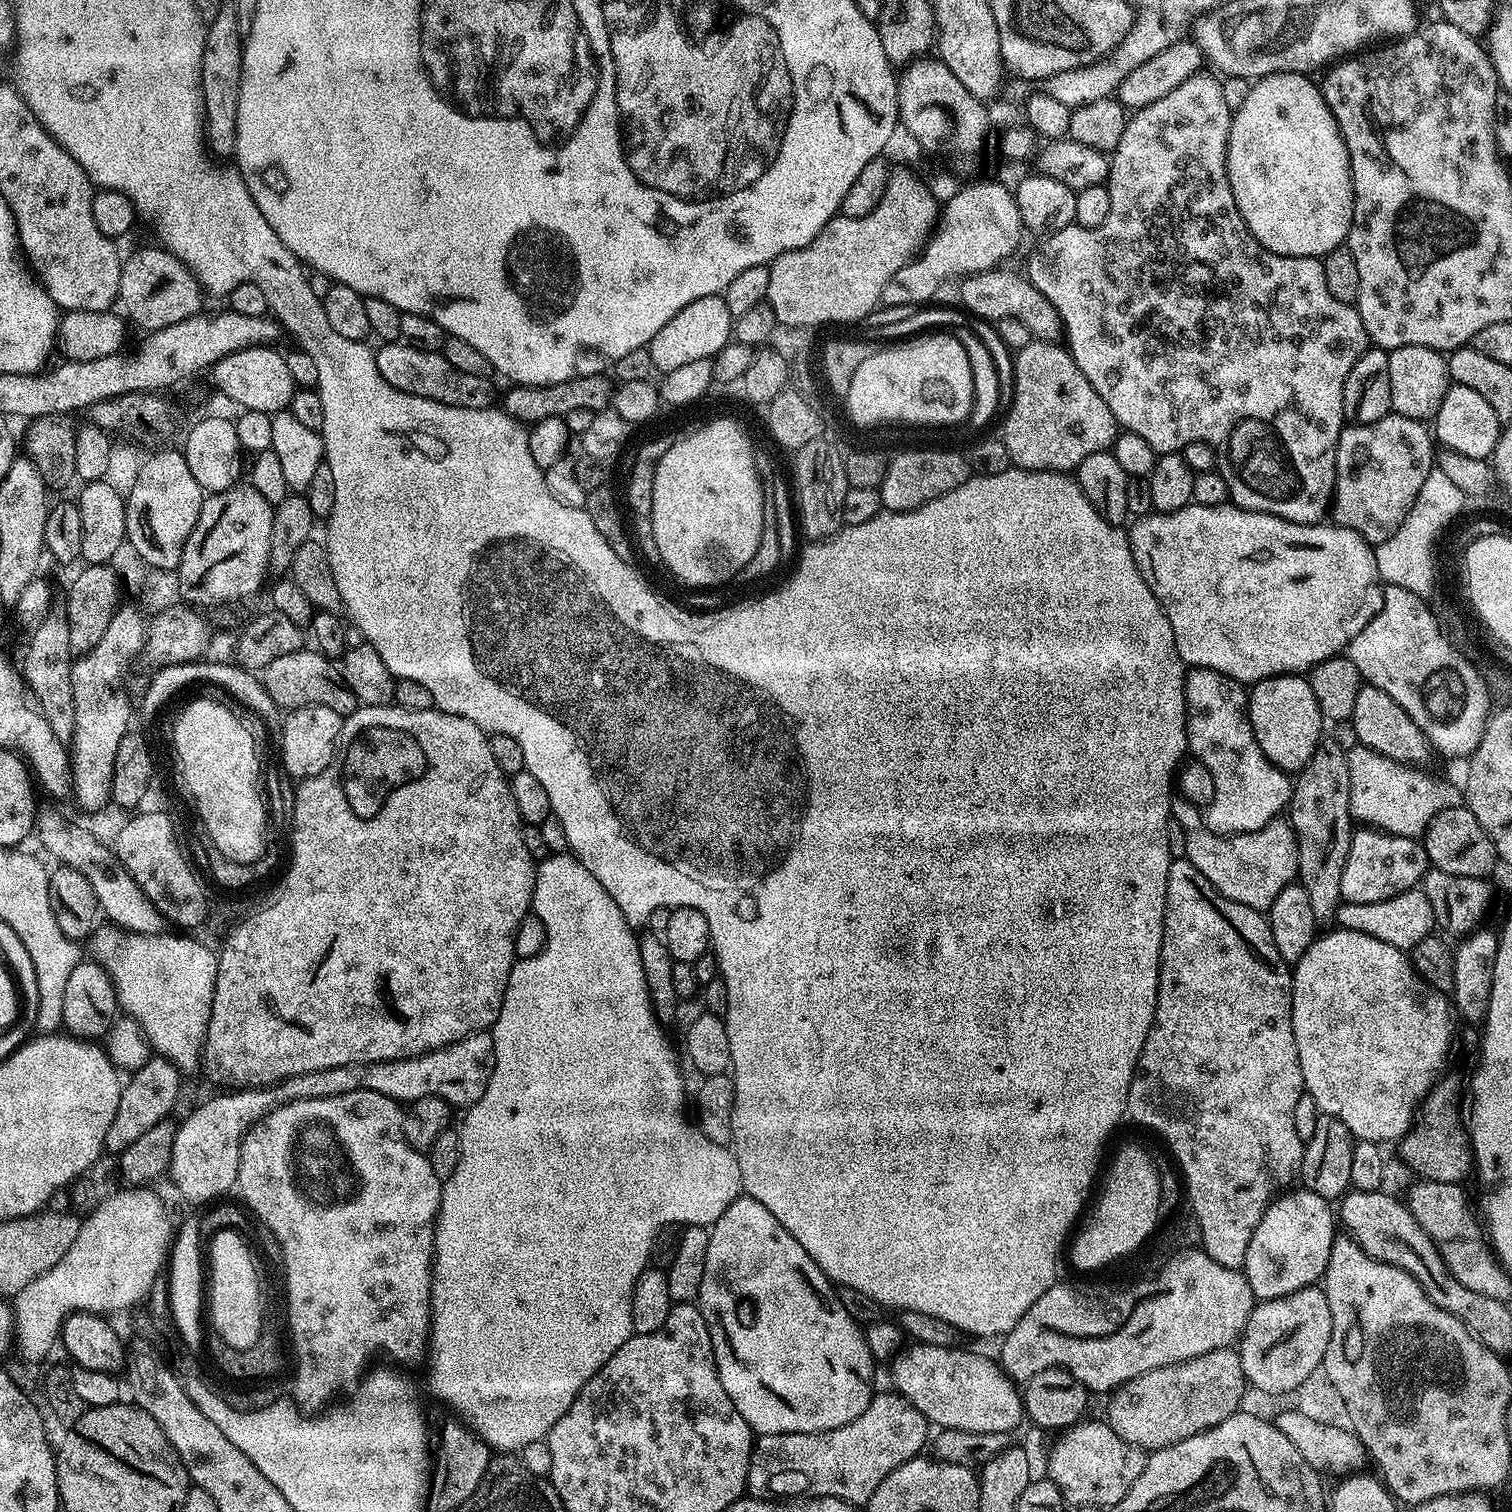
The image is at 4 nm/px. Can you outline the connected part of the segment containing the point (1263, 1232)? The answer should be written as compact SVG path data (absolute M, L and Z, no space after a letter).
M1307 1190L1292 1191L1277 1195L1269 1203L1250 1238L1250 1246L1246 1246L1242 1271L1257 1301L1282 1298L1313 1287L1323 1277L1332 1239L1338 1235L1329 1201Z

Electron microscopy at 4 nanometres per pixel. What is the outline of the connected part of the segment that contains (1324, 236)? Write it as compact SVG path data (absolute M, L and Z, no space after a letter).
M1279 72L1273 76L1261 76L1251 85L1252 88L1244 96L1240 105L1235 105L1232 113L1232 125L1228 130L1228 148L1225 150L1226 166L1230 178L1230 190L1234 194L1234 202L1246 222L1246 226L1254 234L1254 238L1263 248L1269 248L1280 256L1314 256L1322 258L1330 250L1341 247L1347 241L1348 231L1352 225L1354 214L1354 190L1352 189L1352 171L1350 158L1346 150L1346 142L1340 133L1334 114L1326 106L1324 96L1319 87L1311 84L1307 75L1298 72Z

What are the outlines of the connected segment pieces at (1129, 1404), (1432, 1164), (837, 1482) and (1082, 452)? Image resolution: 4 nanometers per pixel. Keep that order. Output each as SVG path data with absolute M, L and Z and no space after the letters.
M1230 1346L1215 1348L1197 1358L1155 1368L1121 1384L1109 1397L1106 1422L1127 1444L1153 1452L1225 1421L1239 1411L1247 1387L1239 1353Z
M1449 1074L1441 1075L1440 1079L1436 1081L1436 1084L1433 1088L1431 1088L1428 1091L1428 1097L1424 1099L1424 1103L1420 1105L1418 1109L1418 1115L1412 1125L1411 1128L1409 1128L1408 1133L1406 1133L1405 1136L1402 1137L1402 1139L1399 1141L1398 1147L1400 1147L1400 1156L1402 1159L1404 1159L1404 1164L1406 1167L1409 1168L1412 1172L1417 1172L1417 1177L1419 1177L1420 1180L1433 1180L1434 1182L1446 1182L1447 1184L1460 1184L1461 1182L1464 1182L1464 1179L1467 1178L1468 1172L1469 1176L1470 1173L1473 1171L1474 1168L1474 1161L1472 1159L1472 1150L1470 1147L1470 1141L1468 1138L1467 1131L1465 1131L1464 1127L1466 1124L1465 1117L1462 1115L1462 1108L1460 1112L1460 1095L1465 1095L1466 1092L1466 1084L1464 1081L1464 1084L1462 1081L1459 1080L1456 1076L1448 1076Z
M895 1390L873 1395L871 1402L846 1426L825 1432L791 1432L790 1434L757 1435L752 1445L748 1467L747 1491L756 1498L811 1498L833 1496L847 1504L867 1505L870 1494L878 1490L882 1478L898 1466L917 1459L928 1440L930 1422L905 1396Z
M1033 339L1031 344L1015 353L1016 389L1011 406L1006 410L1002 439L1008 451L1009 461L1015 467L1031 472L1071 473L1090 454L1111 449L1118 435L1118 425L1110 406L1102 402L1098 390L1086 382L1086 374L1078 370L1072 353L1056 342Z

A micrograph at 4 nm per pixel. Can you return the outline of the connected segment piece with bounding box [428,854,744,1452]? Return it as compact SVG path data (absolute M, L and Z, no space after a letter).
M553 854L537 863L531 911L538 918L542 918L542 926L546 926L546 942L543 950L534 954L534 958L517 960L510 970L510 982L506 982L502 1010L490 1029L494 1042L496 1065L482 1098L478 1098L478 1102L468 1105L463 1113L464 1121L458 1124L462 1154L458 1167L454 1169L454 1174L450 1174L450 1178L443 1181L440 1189L440 1212L434 1221L432 1233L432 1326L430 1329L432 1361L428 1364L428 1384L432 1387L433 1394L442 1403L449 1404L469 1424L467 1427L488 1445L489 1449L496 1451L497 1448L500 1452L516 1452L519 1448L528 1448L531 1444L538 1443L539 1440L541 1443L554 1426L554 1422L558 1422L558 1418L562 1418L562 1414L566 1414L566 1410L570 1410L570 1406L574 1402L574 1398L578 1398L582 1386L586 1386L586 1382L590 1382L590 1378L594 1378L594 1374L598 1374L598 1370L602 1370L602 1366L606 1366L606 1362L610 1362L614 1350L618 1350L618 1346L622 1346L622 1342L626 1342L634 1335L632 1291L644 1269L649 1267L652 1258L652 1243L656 1233L665 1224L677 1226L711 1226L715 1224L716 1219L726 1210L726 1206L730 1206L730 1202L739 1198L744 1186L738 1170L736 1155L732 1153L731 1147L718 1142L710 1142L710 1138L706 1138L706 1134L700 1131L693 1121L691 1124L687 1114L684 1113L684 1076L680 1073L680 1060L676 1057L676 1052L672 1049L667 1034L664 1033L665 1025L661 1023L655 1010L652 1009L650 994L646 990L646 974L642 974L642 954L637 933L632 933L635 932L633 925L629 924L627 918L622 914L622 910L618 910L618 902L614 902L614 898L610 898L610 894L606 894L606 886L602 886L602 882L598 882L598 878L594 878L594 874L590 874L590 870L586 870L586 866L582 866L582 862L577 857L571 854Z

